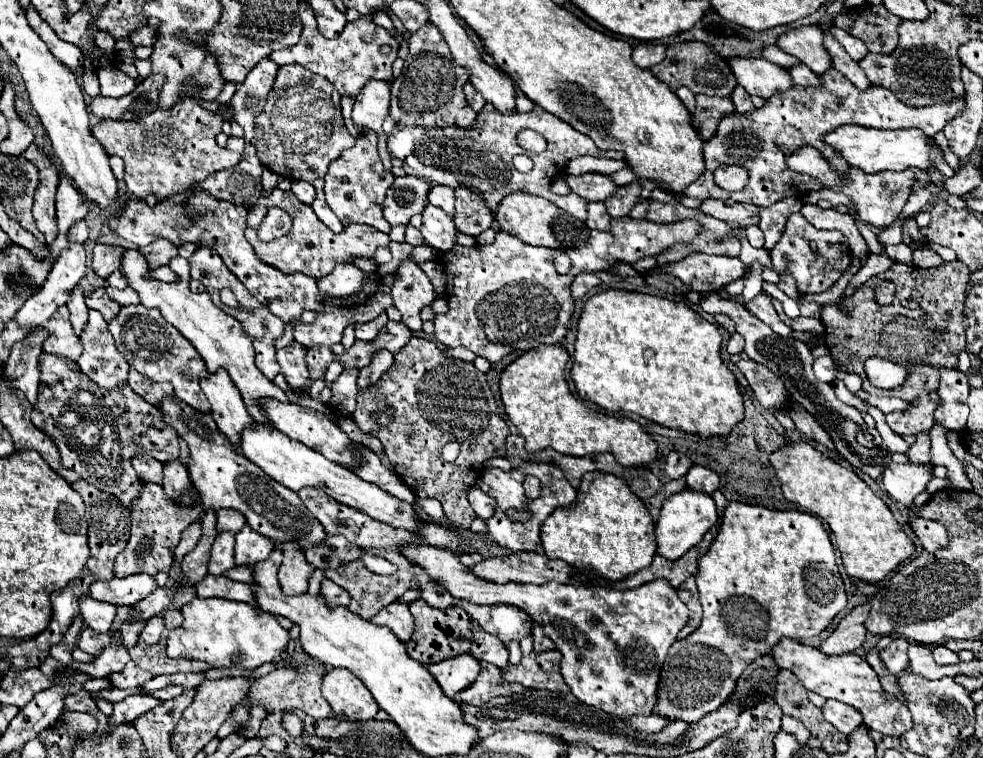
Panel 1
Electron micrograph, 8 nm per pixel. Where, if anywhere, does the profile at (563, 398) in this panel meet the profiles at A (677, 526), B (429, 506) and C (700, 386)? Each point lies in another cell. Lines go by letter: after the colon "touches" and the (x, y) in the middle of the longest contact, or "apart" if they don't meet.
A: apart
B: apart
C: touches (621, 413)

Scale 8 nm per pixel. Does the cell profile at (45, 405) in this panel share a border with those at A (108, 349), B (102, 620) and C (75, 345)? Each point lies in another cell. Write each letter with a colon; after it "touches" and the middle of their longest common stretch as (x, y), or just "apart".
A: touches (96, 384)
B: apart
C: touches (60, 356)

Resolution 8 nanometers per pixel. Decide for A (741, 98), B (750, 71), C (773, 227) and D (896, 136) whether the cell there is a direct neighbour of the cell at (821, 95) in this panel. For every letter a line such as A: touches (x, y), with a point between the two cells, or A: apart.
A: touches (745, 112)
B: touches (780, 92)
C: touches (781, 200)
D: touches (833, 146)

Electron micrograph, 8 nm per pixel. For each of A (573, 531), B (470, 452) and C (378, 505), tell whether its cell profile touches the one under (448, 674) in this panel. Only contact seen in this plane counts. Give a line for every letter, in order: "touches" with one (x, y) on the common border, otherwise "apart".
A: apart
B: apart
C: apart

